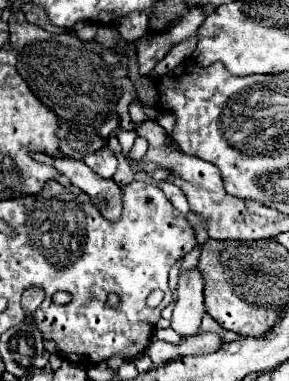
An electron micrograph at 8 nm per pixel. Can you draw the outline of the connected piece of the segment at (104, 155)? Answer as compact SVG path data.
M105 145L101 147L99 151L95 153L89 153L85 159L83 159L97 175L103 175L103 177L113 177L115 171L117 171L117 157L115 153Z

